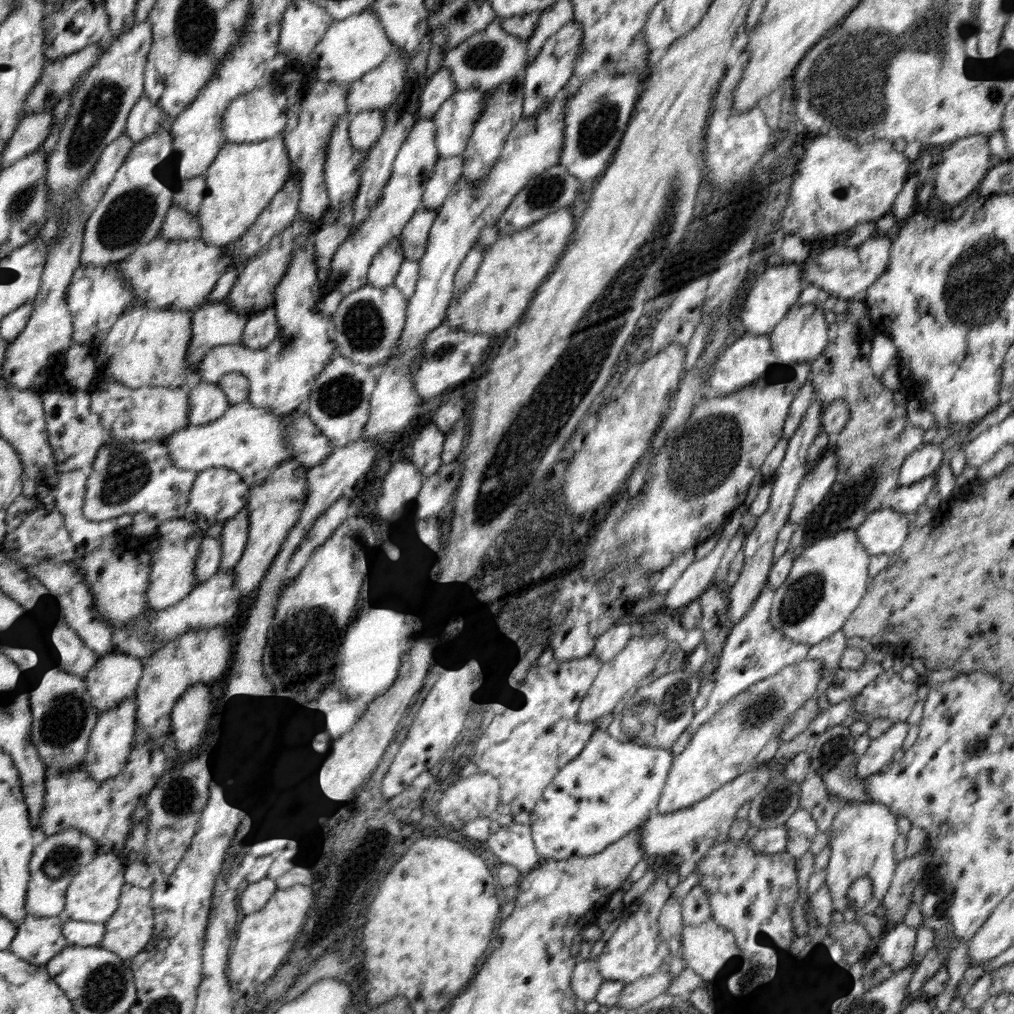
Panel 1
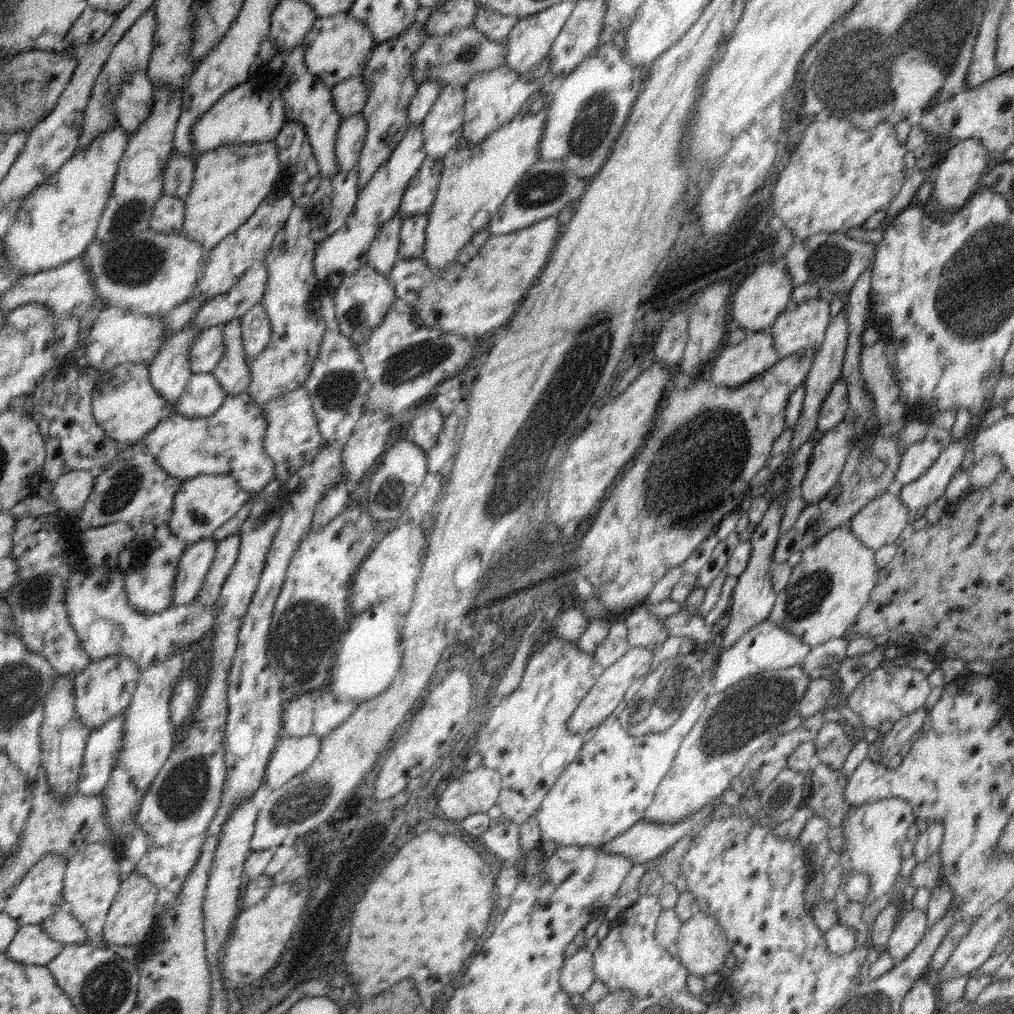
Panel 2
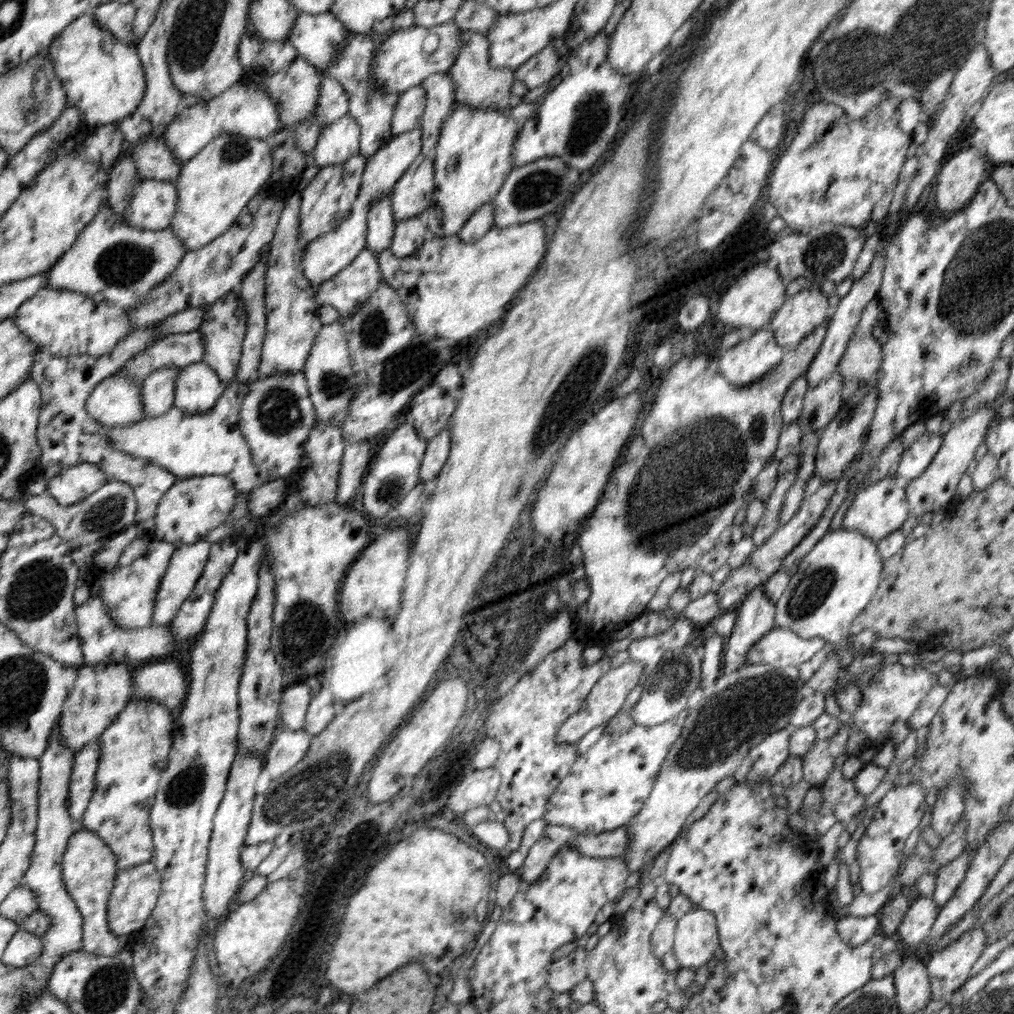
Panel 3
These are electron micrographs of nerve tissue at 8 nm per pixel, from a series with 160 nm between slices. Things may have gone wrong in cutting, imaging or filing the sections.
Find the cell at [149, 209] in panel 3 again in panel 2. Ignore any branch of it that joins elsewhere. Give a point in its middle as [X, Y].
[168, 216]

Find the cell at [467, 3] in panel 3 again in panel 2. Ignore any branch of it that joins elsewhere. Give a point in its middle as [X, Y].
[497, 27]

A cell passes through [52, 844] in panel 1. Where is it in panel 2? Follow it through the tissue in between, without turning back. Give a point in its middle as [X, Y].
[39, 895]

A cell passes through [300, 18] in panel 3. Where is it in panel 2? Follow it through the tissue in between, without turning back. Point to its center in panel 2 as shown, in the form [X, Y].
[337, 48]

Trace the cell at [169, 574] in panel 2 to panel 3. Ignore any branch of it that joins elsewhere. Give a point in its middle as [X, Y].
[130, 592]

